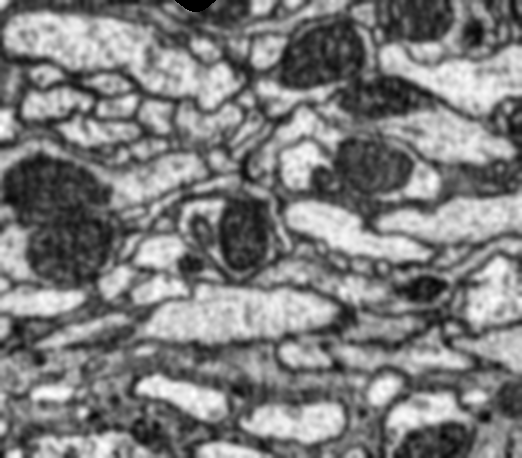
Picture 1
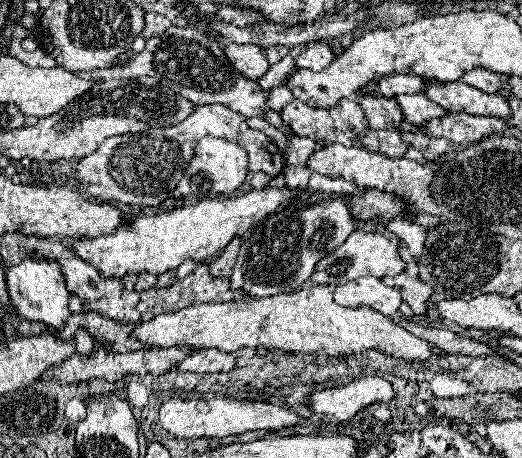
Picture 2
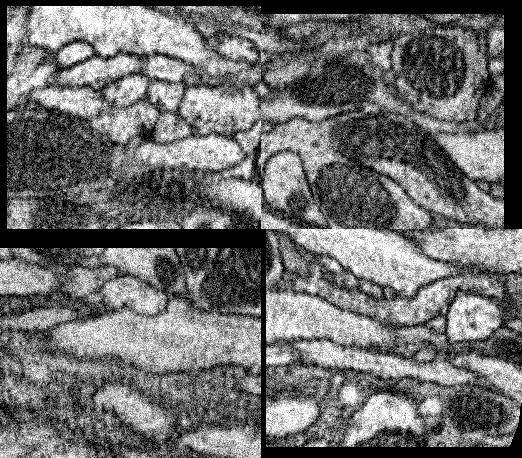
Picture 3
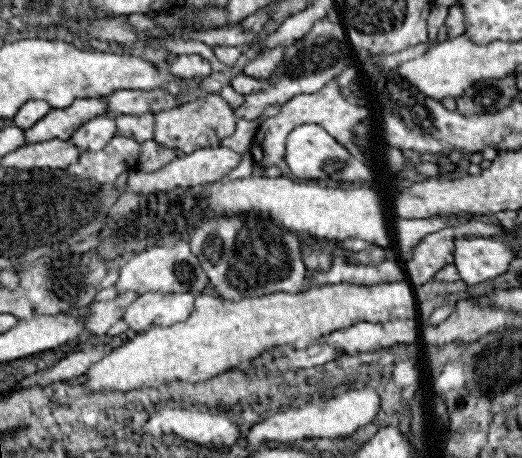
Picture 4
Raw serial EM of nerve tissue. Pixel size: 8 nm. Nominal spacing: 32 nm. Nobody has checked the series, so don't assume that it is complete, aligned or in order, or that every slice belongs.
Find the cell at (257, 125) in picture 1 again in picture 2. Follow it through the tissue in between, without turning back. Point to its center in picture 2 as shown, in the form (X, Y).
(273, 119)

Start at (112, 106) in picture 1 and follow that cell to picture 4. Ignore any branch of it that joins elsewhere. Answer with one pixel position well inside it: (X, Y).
(93, 137)

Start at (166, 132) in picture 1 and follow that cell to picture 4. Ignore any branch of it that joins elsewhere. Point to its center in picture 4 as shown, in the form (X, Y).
(139, 127)

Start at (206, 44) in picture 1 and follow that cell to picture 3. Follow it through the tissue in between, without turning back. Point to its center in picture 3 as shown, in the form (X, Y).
(234, 48)

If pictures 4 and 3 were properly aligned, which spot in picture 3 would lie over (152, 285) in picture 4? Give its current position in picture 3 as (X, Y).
(133, 270)

